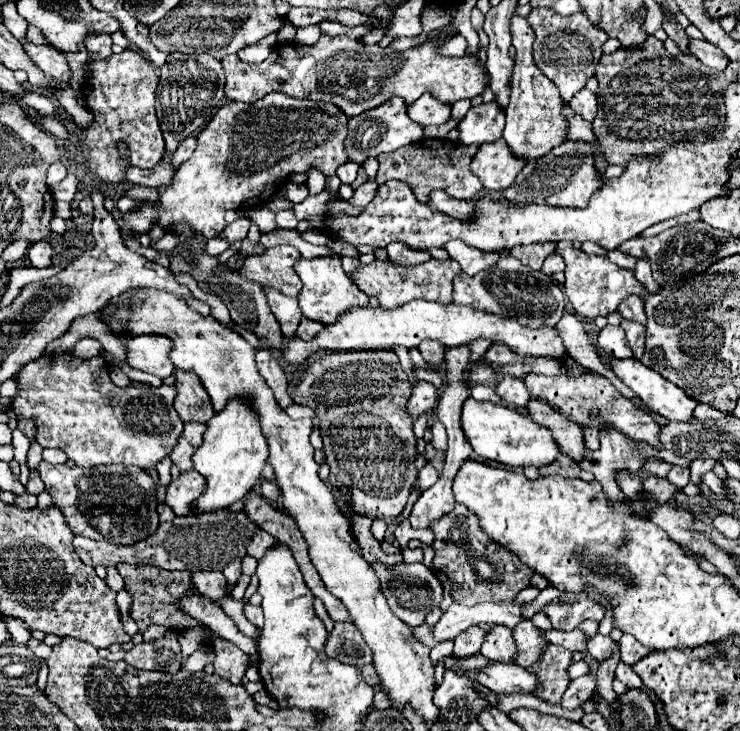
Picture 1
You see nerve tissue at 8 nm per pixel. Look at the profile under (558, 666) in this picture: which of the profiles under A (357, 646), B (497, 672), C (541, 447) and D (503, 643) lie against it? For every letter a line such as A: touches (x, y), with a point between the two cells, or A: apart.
A: apart
B: touches (538, 678)
C: apart
D: apart

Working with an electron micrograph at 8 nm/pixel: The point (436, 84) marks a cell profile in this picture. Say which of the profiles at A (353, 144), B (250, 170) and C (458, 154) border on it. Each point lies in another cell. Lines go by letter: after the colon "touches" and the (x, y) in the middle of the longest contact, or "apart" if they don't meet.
A: touches (380, 104)
B: touches (290, 97)
C: apart

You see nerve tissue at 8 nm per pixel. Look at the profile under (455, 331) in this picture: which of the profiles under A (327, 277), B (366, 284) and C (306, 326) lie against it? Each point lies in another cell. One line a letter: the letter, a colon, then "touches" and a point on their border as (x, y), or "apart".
A: touches (345, 311)
B: touches (416, 299)
C: touches (310, 340)

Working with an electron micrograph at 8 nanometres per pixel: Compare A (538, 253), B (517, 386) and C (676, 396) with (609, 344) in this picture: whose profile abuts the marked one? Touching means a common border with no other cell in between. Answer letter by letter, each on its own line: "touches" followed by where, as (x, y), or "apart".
A: apart
B: apart
C: touches (621, 358)

